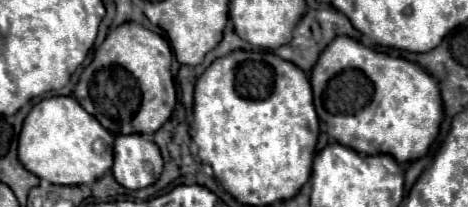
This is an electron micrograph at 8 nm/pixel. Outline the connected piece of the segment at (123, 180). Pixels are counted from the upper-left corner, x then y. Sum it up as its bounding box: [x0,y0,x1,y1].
[111,134,163,190]

